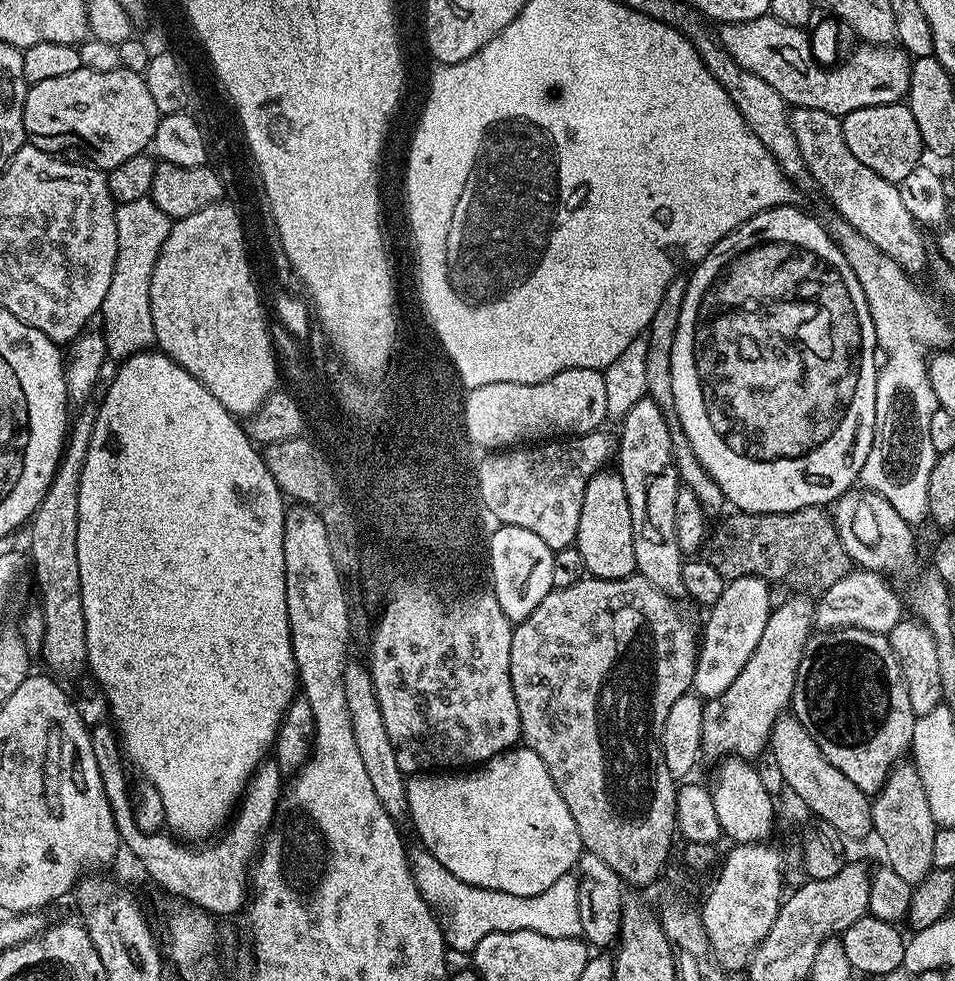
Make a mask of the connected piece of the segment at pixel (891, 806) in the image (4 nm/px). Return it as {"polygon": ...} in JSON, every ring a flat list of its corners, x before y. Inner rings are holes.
{"polygon":[[901,762,892,769,892,773,886,778,886,782,880,791,871,797,872,801,872,826,874,836,880,839,880,844,884,847,884,856,887,867,898,874,910,885,921,884,921,882,932,871,934,862,934,834,937,825,934,822,934,814,930,814,930,802,926,798,926,786,922,786,922,778,918,776,915,763]]}

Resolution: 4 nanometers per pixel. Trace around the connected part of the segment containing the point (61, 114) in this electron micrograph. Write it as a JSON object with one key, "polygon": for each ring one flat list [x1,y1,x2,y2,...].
{"polygon":[[81,67,74,70,74,74,62,74,62,78,46,78,46,82,31,85,24,99,22,122,25,137,35,148,60,154,63,153,63,148,80,146,87,150,87,159,95,167,107,170,122,166,126,158,134,158,149,151,161,115,158,106,154,106,154,98,141,73,121,67,114,70,90,70]]}

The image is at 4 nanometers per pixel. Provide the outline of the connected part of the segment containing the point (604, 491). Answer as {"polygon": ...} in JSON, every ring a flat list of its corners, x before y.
{"polygon":[[597,470,592,473,590,482,586,486,586,494,582,498,582,518,578,518,578,534,576,535,575,547,582,554,582,562,587,575,597,576,603,580,617,580,618,578,626,578,636,572,636,563,634,562,634,526,632,525,632,515,630,514,630,502,626,498,626,486,622,486,622,478,619,471,604,472,608,470]]}

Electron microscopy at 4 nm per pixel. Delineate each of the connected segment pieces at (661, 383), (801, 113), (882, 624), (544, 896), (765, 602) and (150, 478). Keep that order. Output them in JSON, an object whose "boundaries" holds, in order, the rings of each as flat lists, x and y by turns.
{"boundaries":[[[683,275,674,277,666,286,666,294,662,294,662,302,658,302,658,310,654,310,654,318,647,330,648,345,646,346,646,386,648,387,647,399,659,406,666,418,666,426,670,430,670,446,674,454,674,466,680,475,681,485,694,490,694,498,704,508,705,513,712,514,720,507,725,507,726,501,718,482,710,478,706,466,698,462,698,454,694,454,694,446,690,446,690,438,682,430,682,422,674,406,674,378,672,377,672,351,674,338,678,330,678,318,682,314,682,302,686,298,688,281]],[[792,108,791,122,798,147,801,150,802,161,806,164,806,170,812,176,815,187,824,191,825,196,836,207,836,214,845,224,849,224,862,238,866,238,882,254,886,254,894,262,903,266,905,272,917,274,928,264,928,248,924,245,924,236,921,225,917,223,910,211,906,210,899,194,898,184,891,184,882,174,874,174,870,166,862,166,858,158,854,158,850,146,846,146,846,138,842,138,841,117,834,114,826,114,826,110,810,110,809,108]],[[853,570,845,574,834,586,819,593,814,604,814,624,817,629,858,628,871,632,888,633,898,626,906,612,906,604,888,585,889,577,879,572]],[[423,846,411,849,410,863,414,882,429,908,438,913,438,919,444,930,445,945,453,953,454,951,464,952,464,954,471,953,476,944,482,942,482,938,486,938,486,934,534,930,534,934,546,934,546,938,574,938,582,933,582,917,578,914,578,886,580,883,576,880,575,875,569,874,558,878,558,882,554,882,550,890,542,890,542,894,519,896,518,894,506,894,502,890,475,888,462,882,462,878,454,878,454,874,450,874,450,870,446,870,446,866,442,866,442,862,438,862,438,858,434,858,434,854,430,854]],[[743,576,727,581,718,602,707,609,708,621,702,624,702,635,698,640,698,659,691,691,705,701,712,700,722,690,730,687,730,682,742,674,742,666,750,662,750,654,758,647,762,639,762,630,774,607,773,589,769,581,762,576]],[[149,350,129,356,117,368,120,369,113,374,112,381,109,382,108,389,104,392,104,401,96,408,94,434,90,442,90,450,86,454,86,462,82,466,82,482,78,486,78,578,82,594,82,614,86,618,86,654,88,655,86,668,87,671,92,671,93,678,100,683,100,688,104,691,105,698,108,699,108,708,112,711,110,720,116,729,123,755,131,763,133,760,144,771,145,778,156,787,156,792,160,795,160,804,164,807,164,816,168,819,169,826,173,828,171,831,185,841,204,842,215,837,229,823,249,780,275,745,278,726,282,722,293,696,297,695,298,692,296,659,290,638,290,622,286,618,286,562,282,554,286,497,280,491,278,482,274,482,263,455,258,451,253,440,249,438,245,425,231,412,228,412,226,406,222,406,222,402,218,402,218,398,214,398,214,394,210,394,210,390,206,390,206,386,202,386,202,382,198,382,198,378,194,378,186,370,182,370,182,366,178,366,178,362,174,362,159,350]]]}

